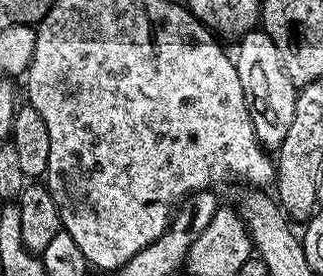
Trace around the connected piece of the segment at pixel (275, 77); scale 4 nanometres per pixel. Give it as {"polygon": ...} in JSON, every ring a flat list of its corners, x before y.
{"polygon":[[253,28,239,39,240,55,234,61,238,68,238,80,242,80,242,92,246,96,246,108,250,112,250,120,254,124,254,132,264,149,276,151,286,140,286,131,294,120,294,104,298,87,290,80,284,65,271,40,264,29]]}

